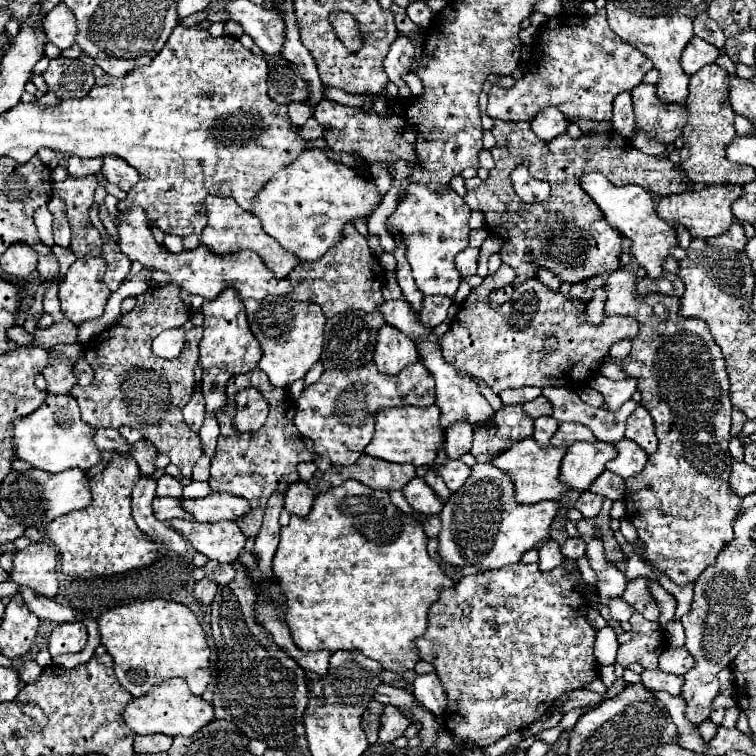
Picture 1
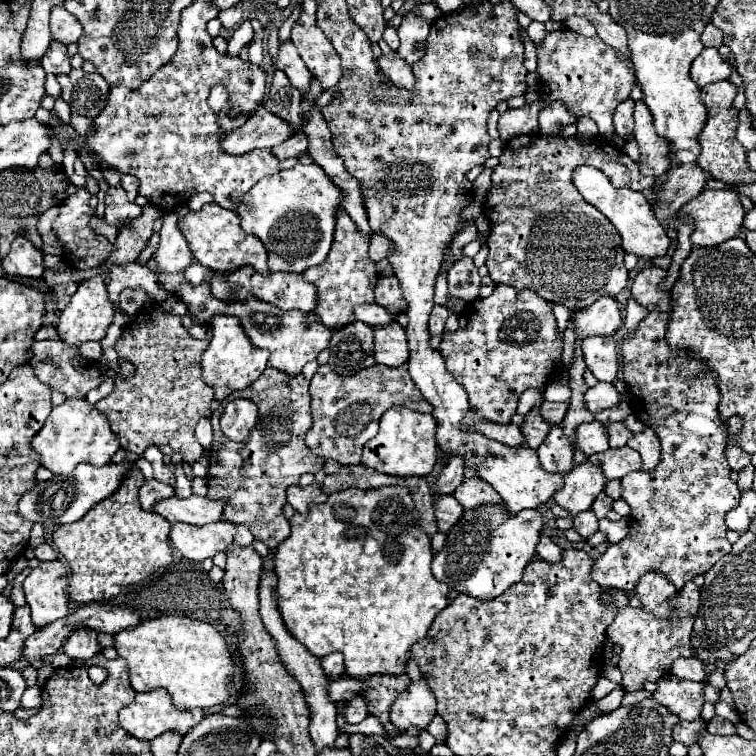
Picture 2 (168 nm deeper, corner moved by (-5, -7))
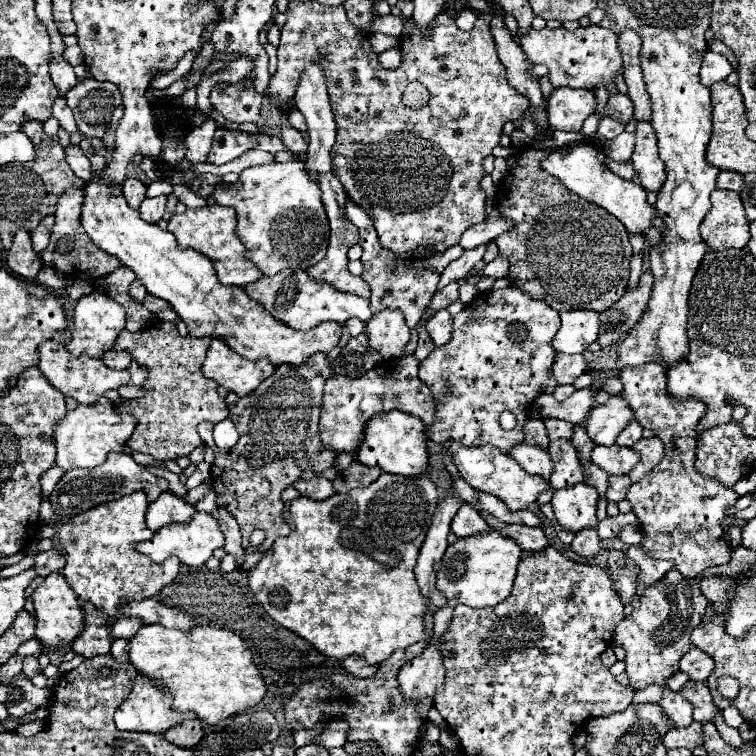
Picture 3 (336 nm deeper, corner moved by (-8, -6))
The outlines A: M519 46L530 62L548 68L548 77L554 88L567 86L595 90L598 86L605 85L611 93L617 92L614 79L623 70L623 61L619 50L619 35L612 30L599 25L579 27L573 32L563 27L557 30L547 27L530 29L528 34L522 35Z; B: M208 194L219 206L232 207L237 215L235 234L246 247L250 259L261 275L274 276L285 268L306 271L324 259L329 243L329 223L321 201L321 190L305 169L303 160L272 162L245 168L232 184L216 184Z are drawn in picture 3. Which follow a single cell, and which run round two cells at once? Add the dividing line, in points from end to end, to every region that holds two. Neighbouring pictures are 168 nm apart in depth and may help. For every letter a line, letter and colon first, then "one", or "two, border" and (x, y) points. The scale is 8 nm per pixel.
A: one
B: one

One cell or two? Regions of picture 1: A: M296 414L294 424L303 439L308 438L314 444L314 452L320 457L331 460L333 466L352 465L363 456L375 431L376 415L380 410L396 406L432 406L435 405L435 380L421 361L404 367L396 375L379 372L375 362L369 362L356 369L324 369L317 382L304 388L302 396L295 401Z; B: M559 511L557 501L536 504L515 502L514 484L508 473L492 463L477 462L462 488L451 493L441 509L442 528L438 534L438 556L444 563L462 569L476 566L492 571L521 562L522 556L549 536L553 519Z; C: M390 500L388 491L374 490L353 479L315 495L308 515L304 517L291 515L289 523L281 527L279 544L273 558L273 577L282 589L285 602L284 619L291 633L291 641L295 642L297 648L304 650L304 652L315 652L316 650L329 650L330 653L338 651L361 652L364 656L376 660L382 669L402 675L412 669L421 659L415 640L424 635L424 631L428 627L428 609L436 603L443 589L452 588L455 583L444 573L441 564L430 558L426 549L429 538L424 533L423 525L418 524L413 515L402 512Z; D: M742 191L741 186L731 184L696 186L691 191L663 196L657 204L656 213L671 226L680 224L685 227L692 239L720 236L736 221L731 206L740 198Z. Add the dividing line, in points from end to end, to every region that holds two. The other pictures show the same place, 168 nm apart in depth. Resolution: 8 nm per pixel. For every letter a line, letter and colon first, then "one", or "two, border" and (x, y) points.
A: one
B: one
C: one
D: one

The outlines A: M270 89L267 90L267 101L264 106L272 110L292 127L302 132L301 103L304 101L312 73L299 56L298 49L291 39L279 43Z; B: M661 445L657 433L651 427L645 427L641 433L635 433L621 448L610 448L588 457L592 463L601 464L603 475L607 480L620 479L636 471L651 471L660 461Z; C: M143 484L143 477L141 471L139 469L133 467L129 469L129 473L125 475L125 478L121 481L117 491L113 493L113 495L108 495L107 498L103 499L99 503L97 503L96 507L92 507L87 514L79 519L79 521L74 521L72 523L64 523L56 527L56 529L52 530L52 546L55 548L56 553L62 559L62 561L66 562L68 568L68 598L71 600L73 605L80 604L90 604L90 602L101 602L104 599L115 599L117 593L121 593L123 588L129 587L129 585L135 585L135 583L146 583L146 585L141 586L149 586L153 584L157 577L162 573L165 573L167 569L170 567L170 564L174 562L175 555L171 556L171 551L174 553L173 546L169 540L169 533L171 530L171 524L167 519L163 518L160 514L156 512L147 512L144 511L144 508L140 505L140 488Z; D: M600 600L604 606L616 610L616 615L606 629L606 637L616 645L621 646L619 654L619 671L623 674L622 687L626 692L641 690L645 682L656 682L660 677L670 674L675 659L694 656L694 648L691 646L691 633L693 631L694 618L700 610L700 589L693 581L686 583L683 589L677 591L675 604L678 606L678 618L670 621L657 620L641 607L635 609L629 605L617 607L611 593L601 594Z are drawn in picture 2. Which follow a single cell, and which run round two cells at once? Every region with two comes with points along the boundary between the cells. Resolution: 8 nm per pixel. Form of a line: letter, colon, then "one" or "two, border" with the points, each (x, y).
A: two, border (282, 70), (288, 80), (303, 96)
B: two, border (626, 444), (638, 452), (642, 469)
C: one
D: one

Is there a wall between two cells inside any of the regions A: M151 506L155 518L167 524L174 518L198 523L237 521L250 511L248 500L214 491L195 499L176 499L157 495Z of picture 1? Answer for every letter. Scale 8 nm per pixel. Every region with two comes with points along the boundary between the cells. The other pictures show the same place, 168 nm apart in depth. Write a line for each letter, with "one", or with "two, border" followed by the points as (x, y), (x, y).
A: two, border (180, 499), (180, 505), (192, 520)

